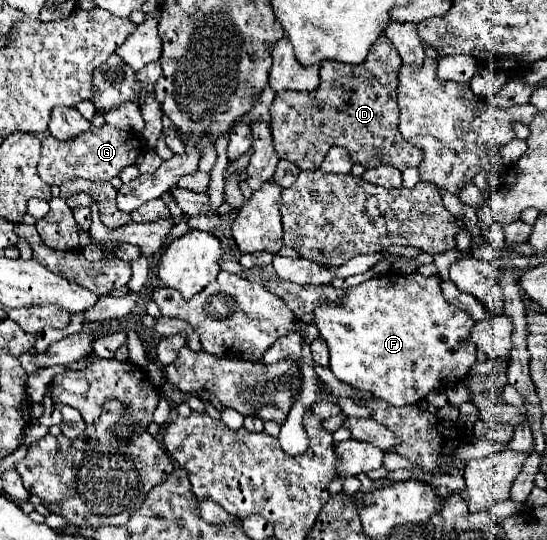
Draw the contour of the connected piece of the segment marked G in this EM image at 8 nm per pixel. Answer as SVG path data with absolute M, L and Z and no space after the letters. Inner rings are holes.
M103 125L101 129L89 129L71 141L59 141L51 135L41 139L41 161L37 165L39 177L49 185L63 185L69 179L87 181L111 181L121 173L123 167L133 165L137 157L145 151L143 139L127 131Z

